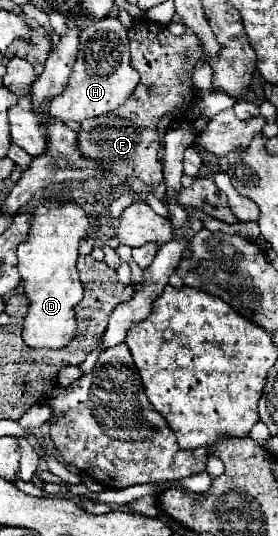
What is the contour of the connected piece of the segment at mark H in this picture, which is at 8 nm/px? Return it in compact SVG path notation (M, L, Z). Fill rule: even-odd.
M105 17L103 21L81 29L79 53L75 71L71 73L67 91L59 99L51 101L49 115L61 121L85 121L123 105L139 83L139 73L131 65L127 29L117 17Z

